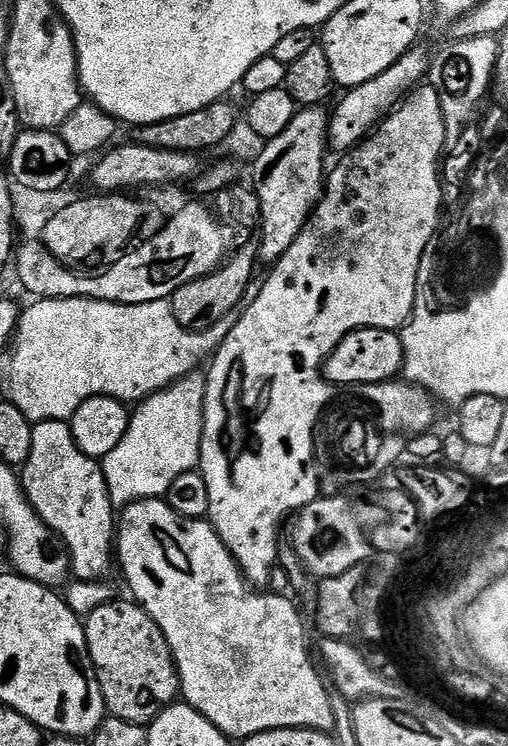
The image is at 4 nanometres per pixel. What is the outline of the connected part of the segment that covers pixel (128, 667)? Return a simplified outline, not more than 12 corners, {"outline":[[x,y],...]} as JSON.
{"outline":[[127,599],[83,621],[108,716],[145,726],[180,696],[170,646]]}

